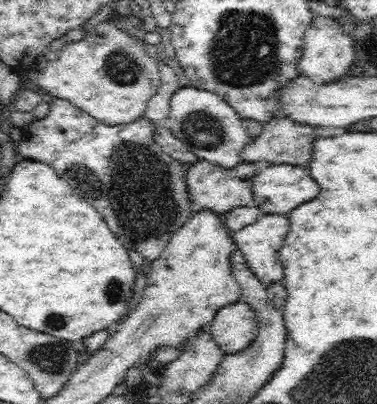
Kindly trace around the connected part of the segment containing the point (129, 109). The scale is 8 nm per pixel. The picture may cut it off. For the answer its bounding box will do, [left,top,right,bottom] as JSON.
[25,21,160,125]

